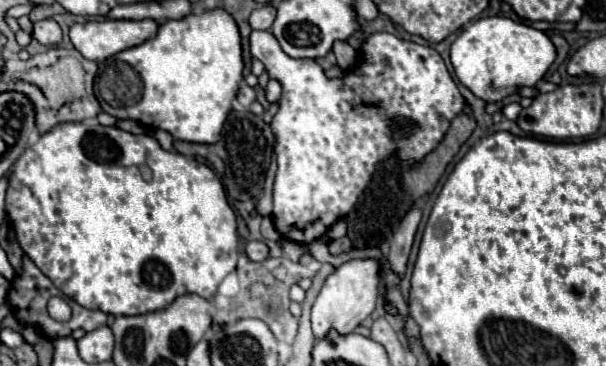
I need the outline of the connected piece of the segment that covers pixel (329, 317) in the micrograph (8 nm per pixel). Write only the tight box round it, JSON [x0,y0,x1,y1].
[311,258,381,338]

